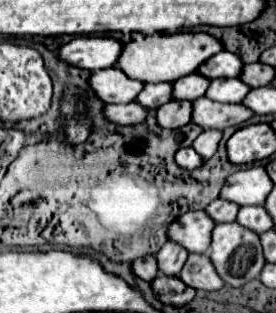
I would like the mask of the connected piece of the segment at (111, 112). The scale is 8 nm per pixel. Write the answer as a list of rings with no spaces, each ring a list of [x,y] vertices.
[[[129,102],[129,104],[107,104],[103,108],[103,116],[109,122],[117,124],[117,126],[127,126],[127,124],[143,122],[145,116],[147,116],[147,110],[141,108],[135,102]]]

